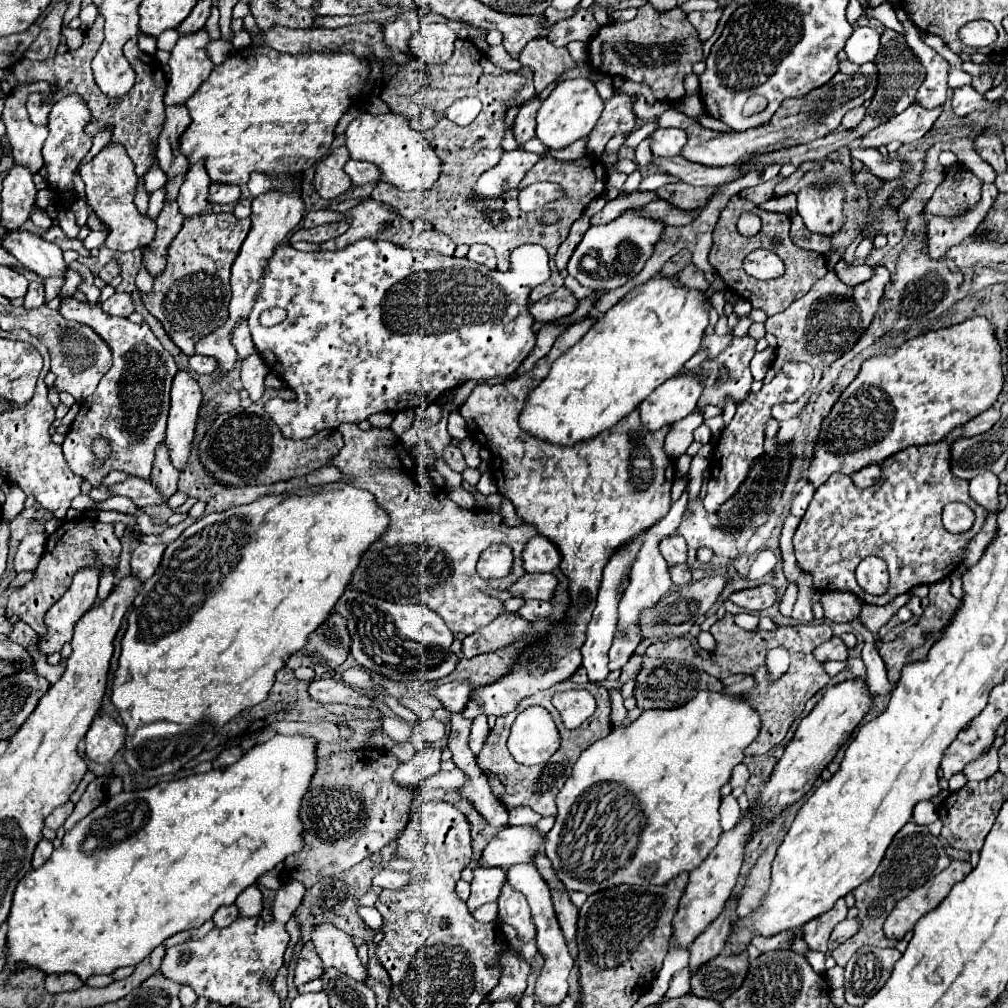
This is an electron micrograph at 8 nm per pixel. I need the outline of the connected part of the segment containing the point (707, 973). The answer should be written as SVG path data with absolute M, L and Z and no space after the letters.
M718 955L700 967L696 975L692 975L692 991L696 997L706 997L714 1001L728 999L744 981L748 971L748 955Z

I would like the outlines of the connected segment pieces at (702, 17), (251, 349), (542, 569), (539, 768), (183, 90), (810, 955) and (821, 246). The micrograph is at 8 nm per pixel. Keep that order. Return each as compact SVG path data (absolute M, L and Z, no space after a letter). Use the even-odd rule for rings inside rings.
M716 9L716 11L708 11L708 13L702 13L702 11L692 11L688 13L688 21L694 25L694 29L698 31L698 37L702 41L710 39L712 33L716 31L716 25L718 25L718 19L720 19L722 11Z
M246 321L236 325L236 331L234 331L234 335L232 335L232 343L234 343L234 347L236 347L236 351L238 351L238 357L240 357L242 361L256 353L256 347L254 347L254 343L252 343L252 337L250 337L248 323L246 323Z
M534 535L522 551L522 567L526 573L550 573L558 569L560 553L542 535Z
M566 681L566 683L560 683L560 685L556 685L556 687L552 687L552 689L546 689L546 691L540 691L540 693L536 693L536 695L532 695L532 697L528 697L528 699L524 699L524 701L522 701L522 703L520 703L520 705L516 707L516 711L512 711L512 713L508 713L508 715L502 715L502 717L498 717L498 719L496 719L496 725L494 725L494 729L490 729L490 733L488 733L488 737L486 737L486 741L484 741L484 747L482 747L482 751L478 753L478 757L476 757L476 763L478 763L478 767L480 767L480 771L484 771L484 775L488 777L488 783L490 783L490 787L492 787L492 793L496 795L496 799L498 799L498 801L500 801L500 803L502 803L502 805L504 805L506 809L508 809L508 811L510 811L510 809L514 809L514 807L518 807L518 805L526 805L526 807L530 807L530 809L534 809L536 813L540 813L542 817L556 817L556 803L554 803L554 799L556 799L556 795L558 795L558 791L560 791L560 787L564 785L564 781L568 779L568 775L570 775L570 771L572 771L572 765L574 765L574 763L578 761L578 757L580 757L580 753L582 753L582 751L584 751L586 747L590 747L590 745L592 745L594 741L598 741L598 739L602 739L602 737L606 737L606 735L608 735L608 733L612 731L612 725L610 725L610 695L608 695L608 691L606 691L606 689L602 687L602 685L598 685L598 683L586 683L586 685L576 685L576 683L572 683L572 681ZM582 687L584 687L586 691L590 691L590 693L592 693L592 697L596 699L596 705L598 705L598 707L596 707L596 711L594 711L594 715L592 715L592 717L590 717L590 719L588 719L588 721L586 721L586 723L584 723L582 727L578 727L578 729L572 729L572 731L570 731L570 729L566 729L566 727L562 725L562 719L558 717L558 713L556 713L556 709L554 709L554 705L550 703L550 699L552 699L552 695L554 695L554 689L582 689ZM530 705L540 705L540 707L544 707L544 709L548 709L548 711L550 711L550 715L552 715L552 719L554 719L554 723L556 723L556 727L558 727L558 731L560 731L560 737L562 737L562 745L560 745L560 749L558 749L558 751L554 753L554 757L552 757L552 759L550 759L548 763L542 763L542 765L532 765L532 767L524 767L524 765L518 765L518 763L516 763L516 761L512 759L512 755L510 755L510 751L506 749L506 739L508 739L508 735L510 735L510 727L512 727L512 723L514 723L514 719L516 719L516 715L518 715L518 713L522 713L522 711L524 711L526 707L530 707ZM516 711L518 711L518 713L516 713Z
M196 31L178 39L170 57L170 81L164 95L164 105L184 105L196 89L208 79L212 71L212 61L208 59L204 47L210 43L208 31Z
M808 951L808 953L806 953L806 959L808 959L808 963L812 965L812 969L814 969L816 973L820 973L820 975L824 975L824 973L826 973L826 967L824 967L824 961L826 961L826 957L824 957L824 953Z
M792 215L790 239L792 239L792 243L798 245L800 249L814 251L822 255L826 255L832 249L831 239L808 231L808 229L804 227L800 215Z

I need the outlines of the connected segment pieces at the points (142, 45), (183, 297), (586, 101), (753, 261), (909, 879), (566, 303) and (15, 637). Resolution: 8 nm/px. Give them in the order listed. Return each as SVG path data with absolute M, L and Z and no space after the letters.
M140 34L138 36L138 47L141 51L147 54L155 54L157 39L149 35Z
M204 213L196 215L196 219L186 219L176 239L168 245L168 265L154 279L154 287L150 293L140 293L144 307L152 313L174 341L174 345L188 357L196 355L196 343L218 329L228 319L228 303L230 303L230 267L250 231L250 217L236 219L232 213Z
M568 79L556 85L550 97L540 105L536 115L536 137L548 149L564 149L574 141L588 137L592 127L596 125L600 113L604 109L604 101L600 99L594 83L588 79Z
M756 249L744 259L744 269L756 279L776 279L784 275L782 259L768 249Z
M906 823L894 837L894 841L890 843L886 857L882 859L880 867L876 869L874 877L864 881L860 887L856 887L852 893L856 897L856 907L858 907L858 919L862 921L860 931L848 939L846 943L842 943L840 947L836 947L832 951L832 957L836 959L838 965L846 965L848 959L864 945L874 945L874 947L896 947L896 943L892 943L890 939L884 937L882 933L882 925L888 917L888 913L894 909L894 905L904 899L912 889L920 887L922 883L926 883L930 877L934 877L936 873L944 871L950 865L950 857L946 855L940 839L936 839L934 835L928 833L926 825L916 825L916 823Z
M560 287L552 295L540 299L538 303L532 303L530 305L530 313L540 323L552 323L556 319L562 319L562 317L572 315L578 309L578 303L580 301L572 295L570 289Z
M16 623L14 625L14 629L12 629L12 633L10 633L10 639L14 641L14 643L18 643L18 645L22 645L22 647L28 647L28 645L36 645L38 643L38 635L36 635L36 631L32 629L32 627L28 627L26 623Z

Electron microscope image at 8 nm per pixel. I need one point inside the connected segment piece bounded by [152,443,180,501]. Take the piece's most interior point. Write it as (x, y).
(165, 477)

